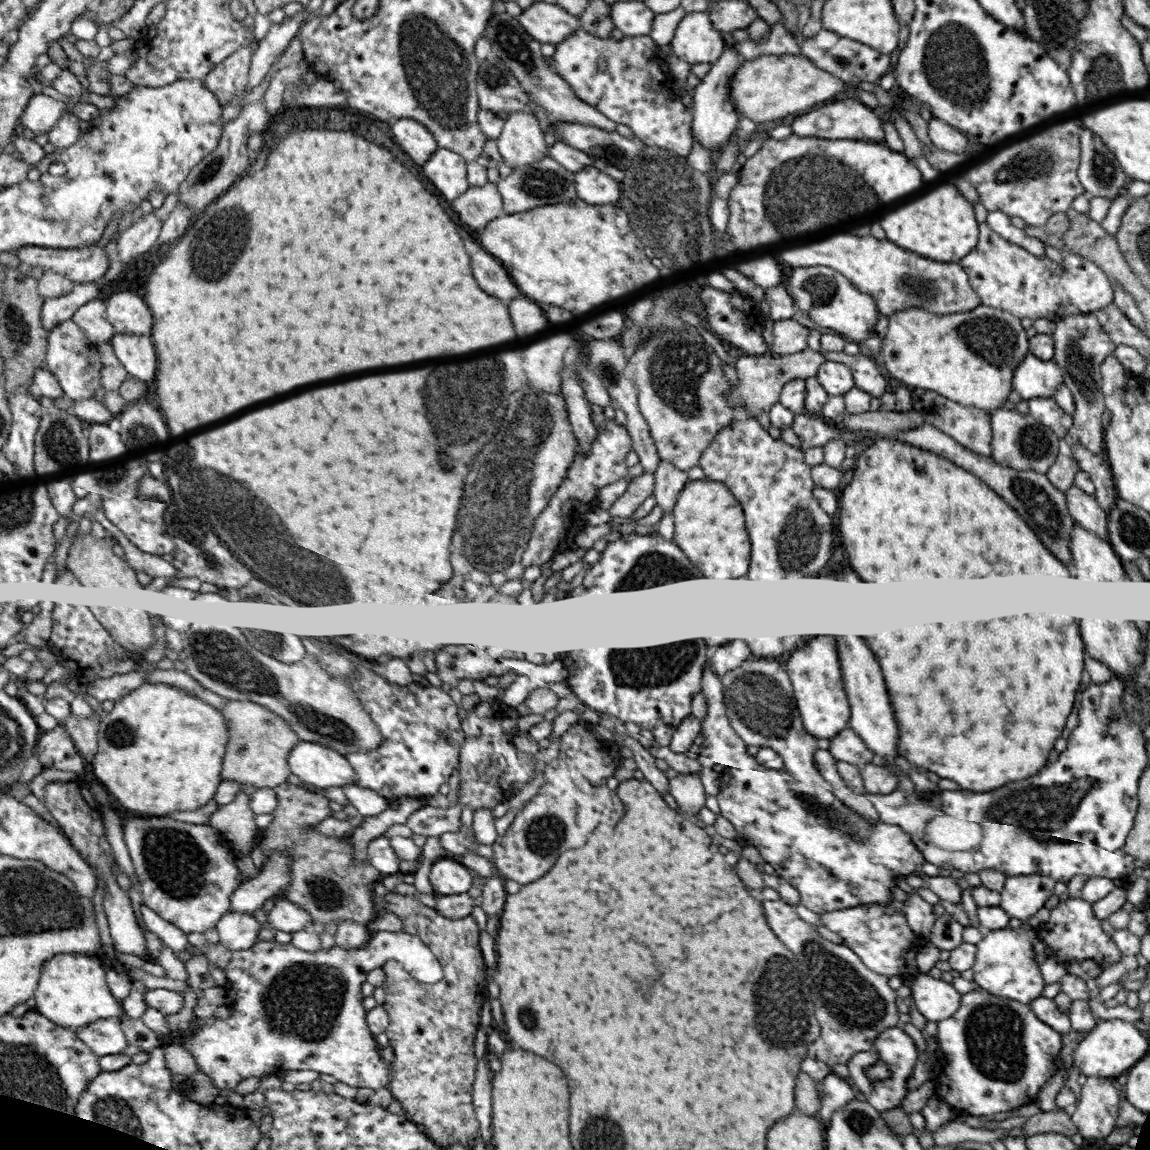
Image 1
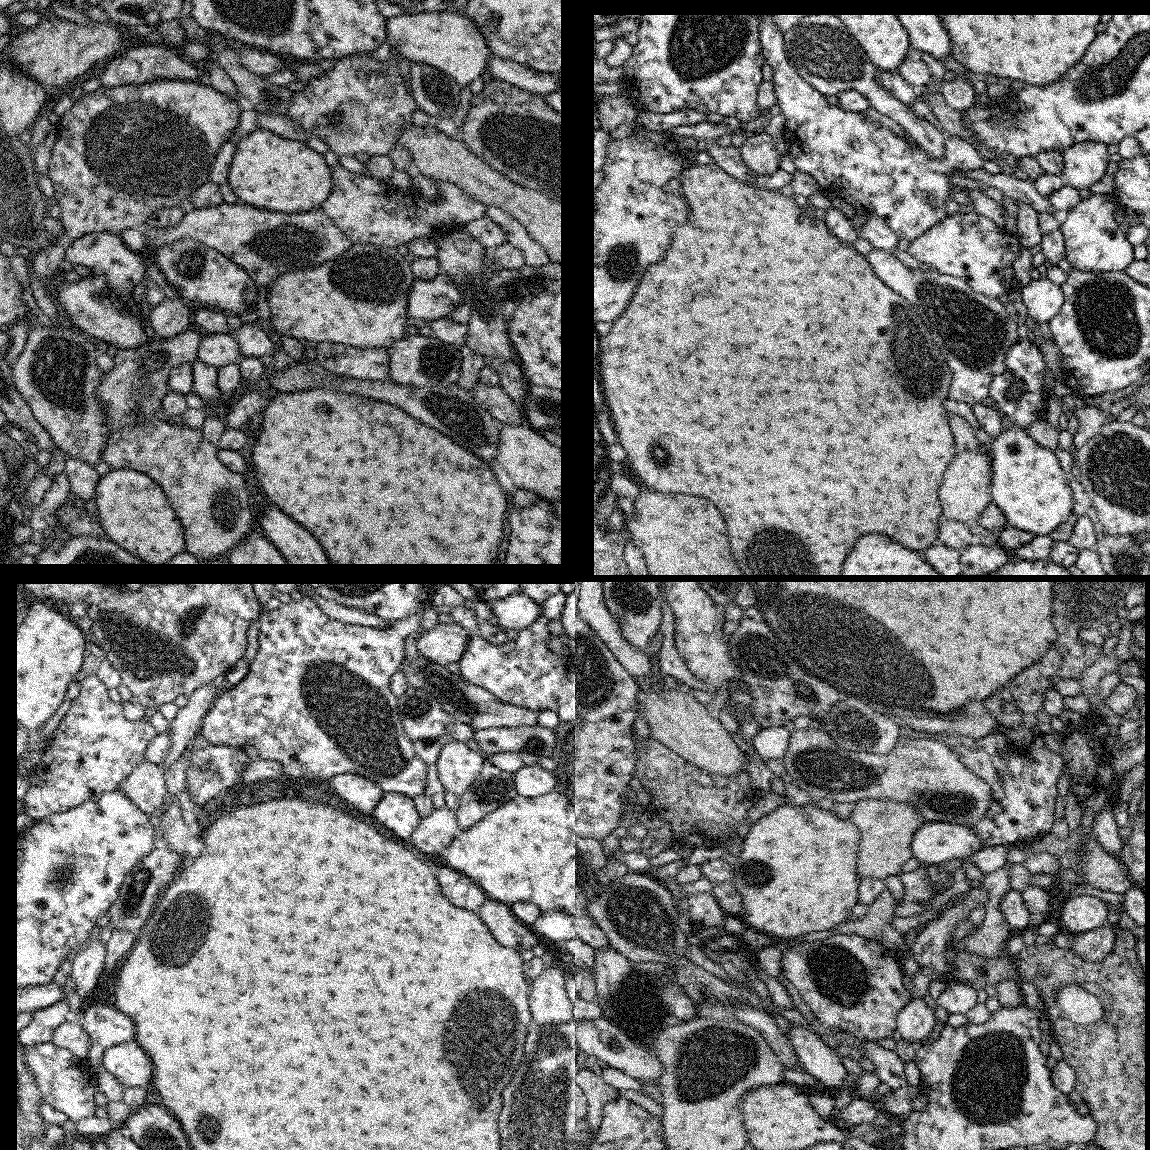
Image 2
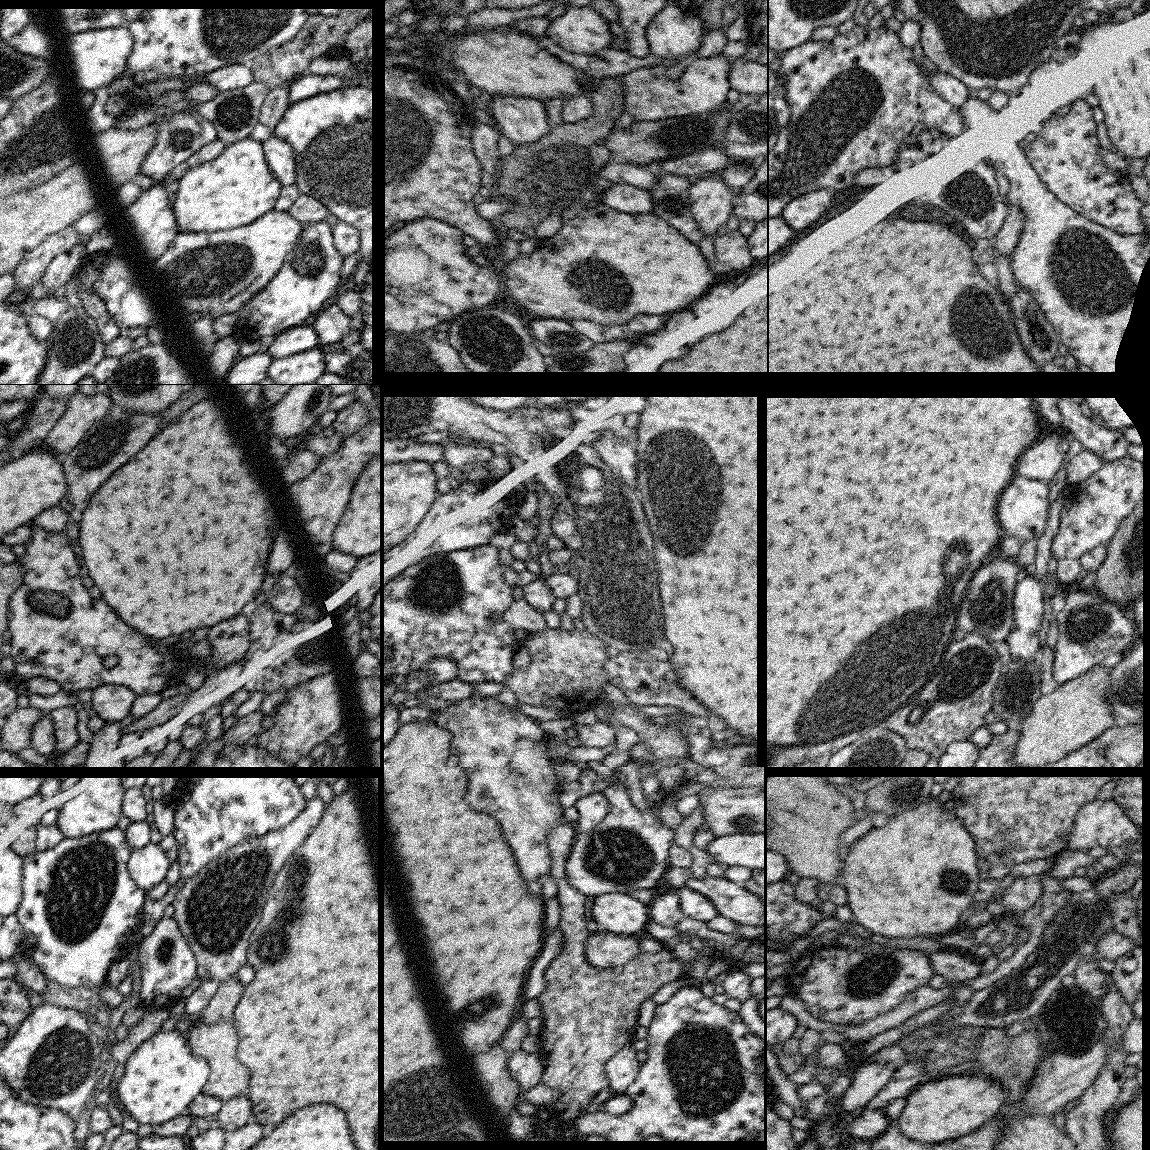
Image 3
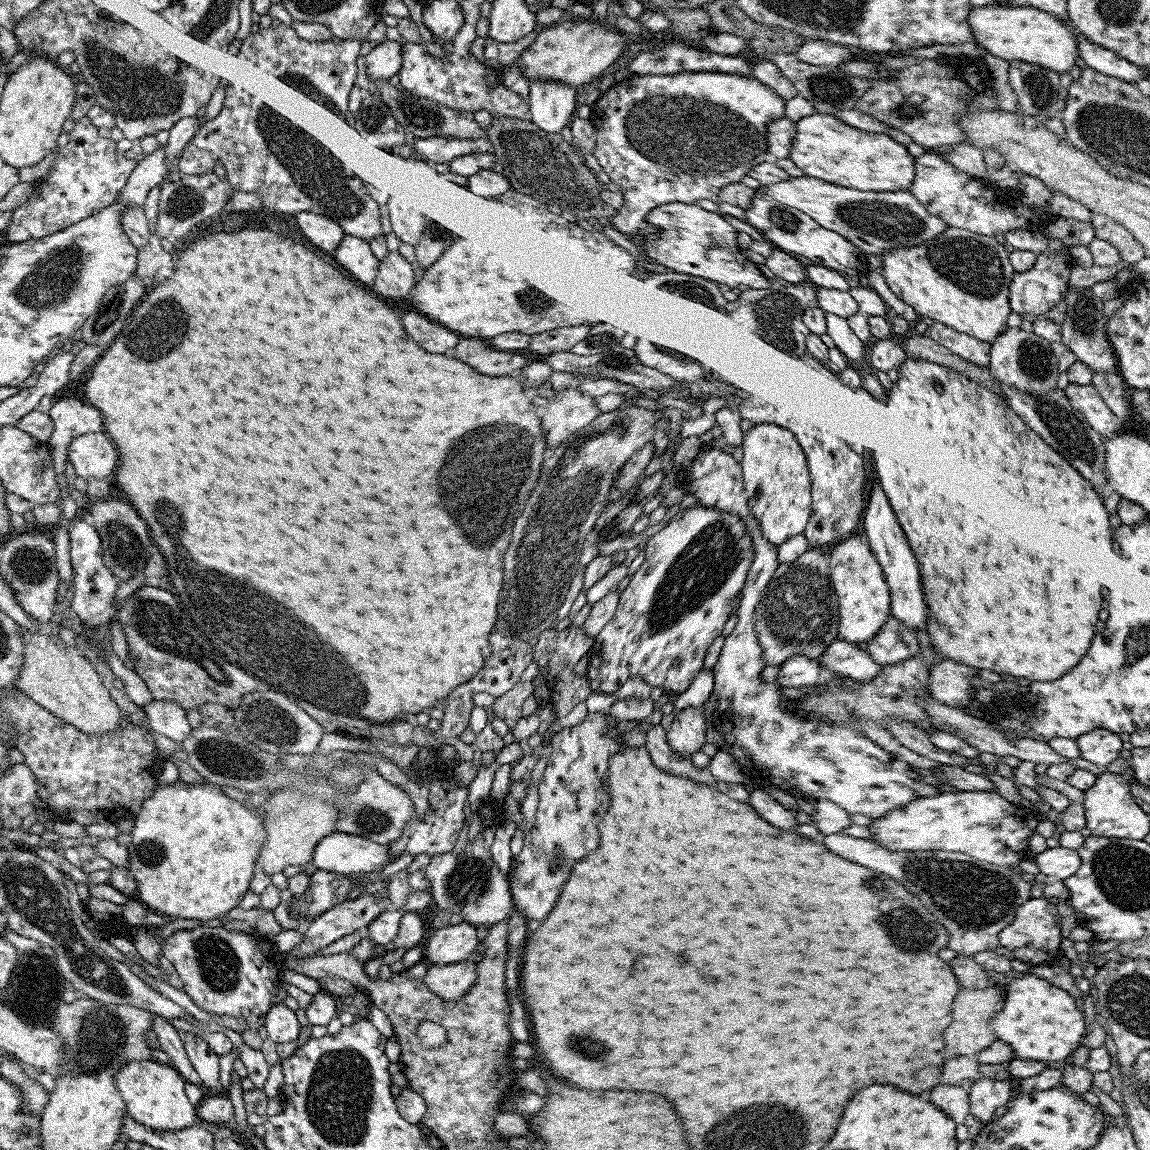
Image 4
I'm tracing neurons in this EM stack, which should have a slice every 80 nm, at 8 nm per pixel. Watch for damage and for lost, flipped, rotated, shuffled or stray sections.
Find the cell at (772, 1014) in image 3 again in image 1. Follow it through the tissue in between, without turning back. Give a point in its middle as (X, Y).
(239, 932)

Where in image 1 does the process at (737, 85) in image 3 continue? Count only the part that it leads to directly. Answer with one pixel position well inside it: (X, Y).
(548, 23)

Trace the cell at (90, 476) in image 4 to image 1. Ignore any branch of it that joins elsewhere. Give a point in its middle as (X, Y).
(137, 354)

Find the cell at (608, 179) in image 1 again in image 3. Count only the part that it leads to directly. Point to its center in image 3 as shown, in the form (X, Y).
(625, 199)

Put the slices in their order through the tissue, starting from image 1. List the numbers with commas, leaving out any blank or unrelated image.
1, 2, 4, 3

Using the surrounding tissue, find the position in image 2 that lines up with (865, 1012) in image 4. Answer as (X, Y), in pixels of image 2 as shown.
(871, 453)

